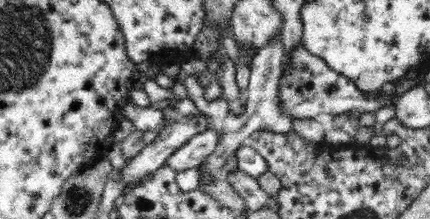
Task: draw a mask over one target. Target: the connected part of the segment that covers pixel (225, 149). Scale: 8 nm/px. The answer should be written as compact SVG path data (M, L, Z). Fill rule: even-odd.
M277 39L262 49L259 49L250 61L250 77L248 82L248 90L245 95L247 102L247 110L245 114L235 116L226 112L226 101L220 96L213 102L207 102L203 97L203 88L197 80L197 75L188 76L184 81L186 94L200 111L201 114L208 118L211 129L216 130L220 134L220 139L215 150L206 158L205 162L197 167L199 171L199 190L201 185L211 184L216 181L216 174L223 170L227 164L227 158L233 156L235 152L243 145L246 138L249 138L255 131L269 132L289 132L292 130L291 117L285 114L281 108L280 100L280 80L282 79L283 68L281 62L283 58L282 39Z

